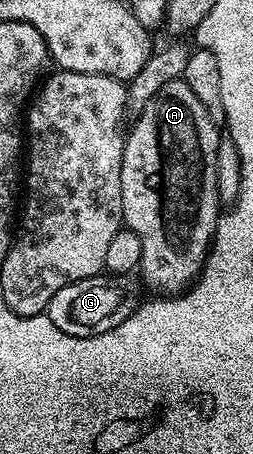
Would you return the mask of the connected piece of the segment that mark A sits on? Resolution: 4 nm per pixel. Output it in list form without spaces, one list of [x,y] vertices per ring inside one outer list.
[[[176,78],[151,100],[136,115],[137,123],[125,135],[123,160],[121,161],[121,199],[123,200],[123,222],[128,230],[139,236],[143,244],[143,256],[139,275],[157,296],[184,294],[197,281],[205,259],[211,249],[213,229],[219,217],[219,199],[216,186],[216,154],[223,139],[218,123],[207,116],[207,108],[199,104],[195,92]]]

